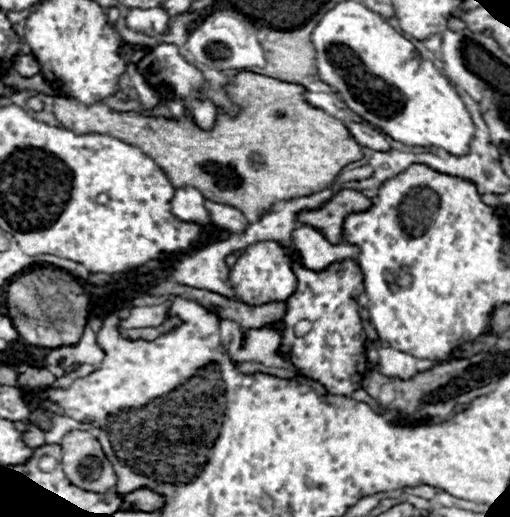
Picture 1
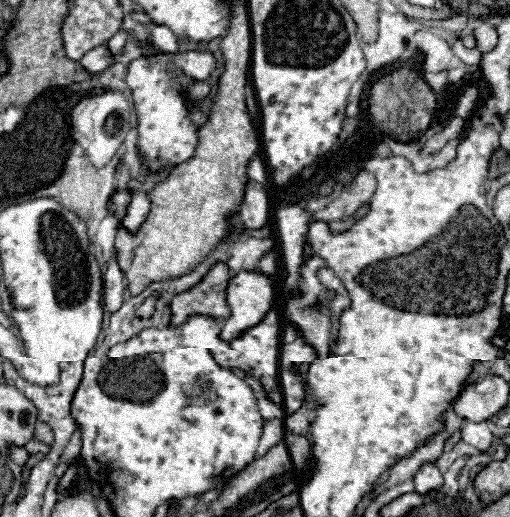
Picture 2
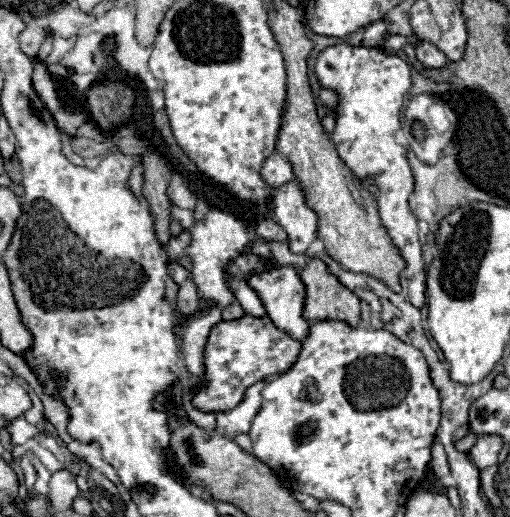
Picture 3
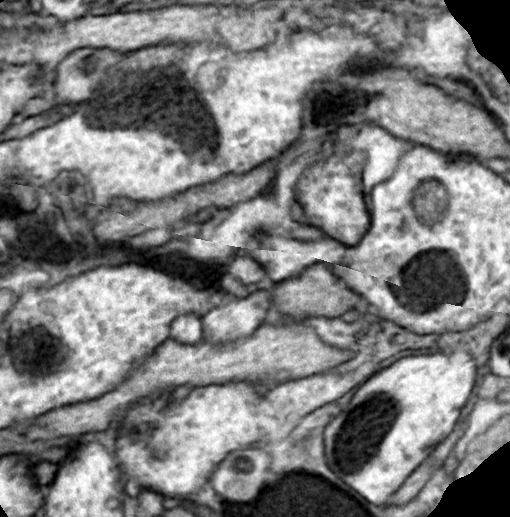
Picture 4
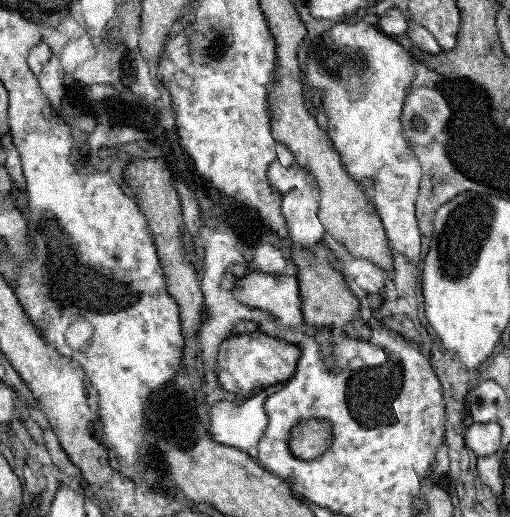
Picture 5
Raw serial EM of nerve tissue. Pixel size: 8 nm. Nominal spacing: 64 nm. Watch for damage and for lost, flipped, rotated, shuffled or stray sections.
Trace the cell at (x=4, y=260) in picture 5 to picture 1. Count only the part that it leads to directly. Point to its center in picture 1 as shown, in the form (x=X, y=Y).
(x=83, y=460)

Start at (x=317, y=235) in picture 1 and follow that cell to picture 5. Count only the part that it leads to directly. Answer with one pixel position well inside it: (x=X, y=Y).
(x=278, y=294)

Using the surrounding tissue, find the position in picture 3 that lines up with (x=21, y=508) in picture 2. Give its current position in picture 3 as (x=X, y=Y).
(x=482, y=509)

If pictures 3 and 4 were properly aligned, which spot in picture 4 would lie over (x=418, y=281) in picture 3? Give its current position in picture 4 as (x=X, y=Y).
(x=360, y=375)

